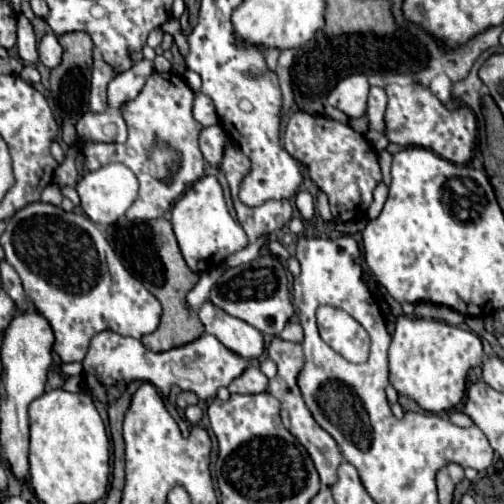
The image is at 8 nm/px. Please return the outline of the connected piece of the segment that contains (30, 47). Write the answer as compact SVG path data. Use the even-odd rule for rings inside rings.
M22 13L18 15L18 43L16 45L18 45L18 53L24 61L36 61L38 59L32 23Z

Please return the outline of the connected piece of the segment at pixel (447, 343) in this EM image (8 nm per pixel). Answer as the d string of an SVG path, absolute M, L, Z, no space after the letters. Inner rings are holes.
M400 315L390 345L390 383L398 393L412 397L422 409L444 413L462 403L468 373L480 365L482 359L484 349L476 333L458 329L444 321Z

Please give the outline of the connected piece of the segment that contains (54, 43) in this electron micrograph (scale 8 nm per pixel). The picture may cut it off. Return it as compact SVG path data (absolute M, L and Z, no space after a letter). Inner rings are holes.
M48 33L42 37L40 45L38 45L38 53L40 53L40 61L46 65L46 67L56 67L60 61L62 61L62 45L58 43L58 37L54 33Z

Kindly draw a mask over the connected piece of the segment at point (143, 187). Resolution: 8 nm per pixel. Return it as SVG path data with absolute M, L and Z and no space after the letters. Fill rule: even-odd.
M152 73L140 95L122 109L128 123L128 139L124 145L86 145L82 149L84 167L96 171L108 163L124 163L130 167L140 183L138 197L126 211L128 219L150 221L162 217L172 203L204 175L204 155L198 147L198 133L202 125L192 115L194 93L176 73ZM176 151L178 153L176 153ZM166 181L166 183L164 183ZM172 181L172 183L170 183Z

